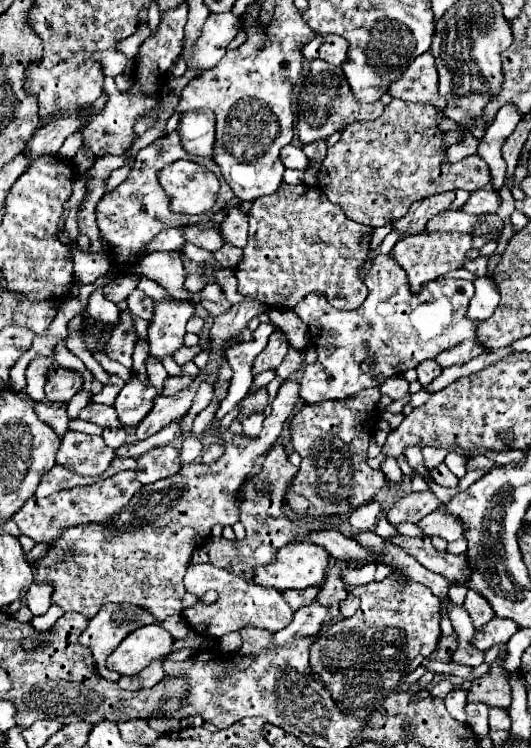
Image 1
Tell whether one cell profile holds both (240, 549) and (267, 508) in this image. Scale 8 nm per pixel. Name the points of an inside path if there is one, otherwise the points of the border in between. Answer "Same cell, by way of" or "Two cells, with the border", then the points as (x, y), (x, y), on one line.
Same cell, by way of (245, 542)

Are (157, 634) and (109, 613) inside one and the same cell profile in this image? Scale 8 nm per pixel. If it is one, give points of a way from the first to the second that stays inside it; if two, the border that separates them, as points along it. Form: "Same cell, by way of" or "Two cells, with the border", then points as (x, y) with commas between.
Two cells, with the border (108, 656), (124, 641), (124, 638), (128, 637), (128, 634), (131, 634), (138, 628), (142, 628), (142, 626), (157, 623)

